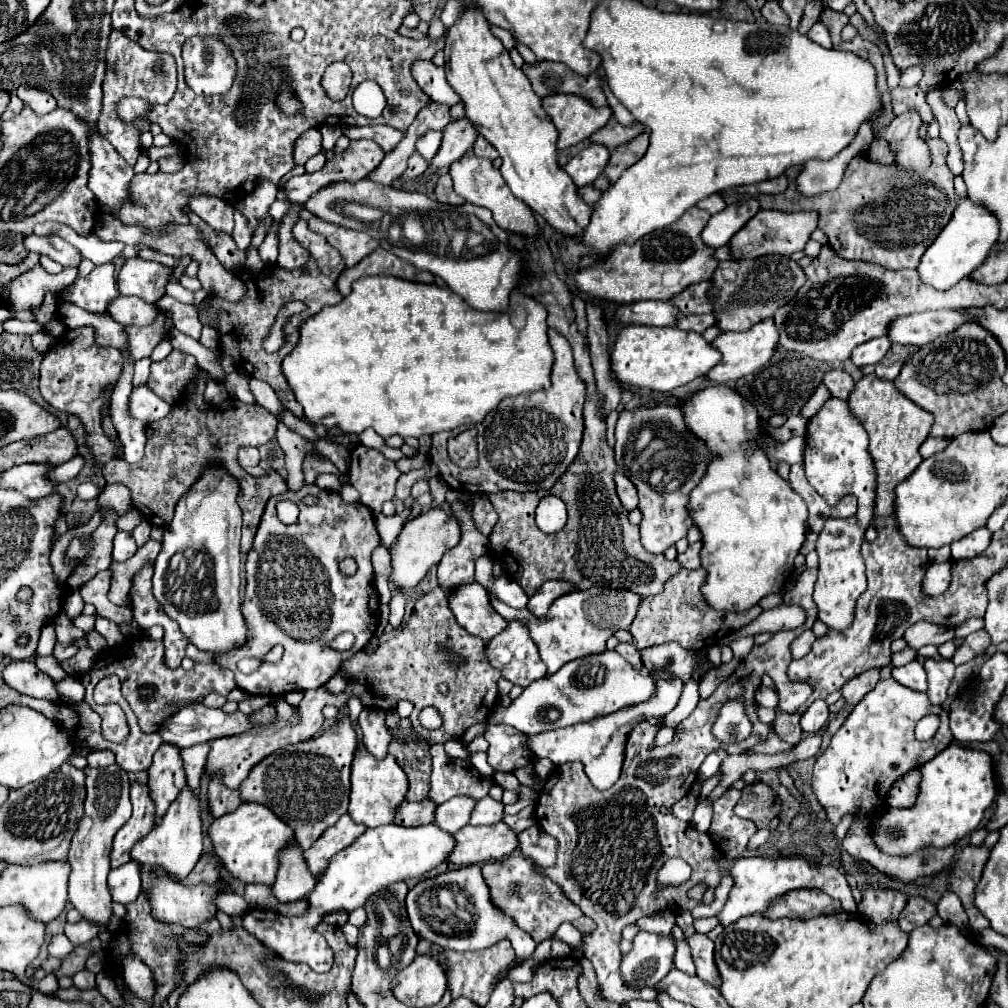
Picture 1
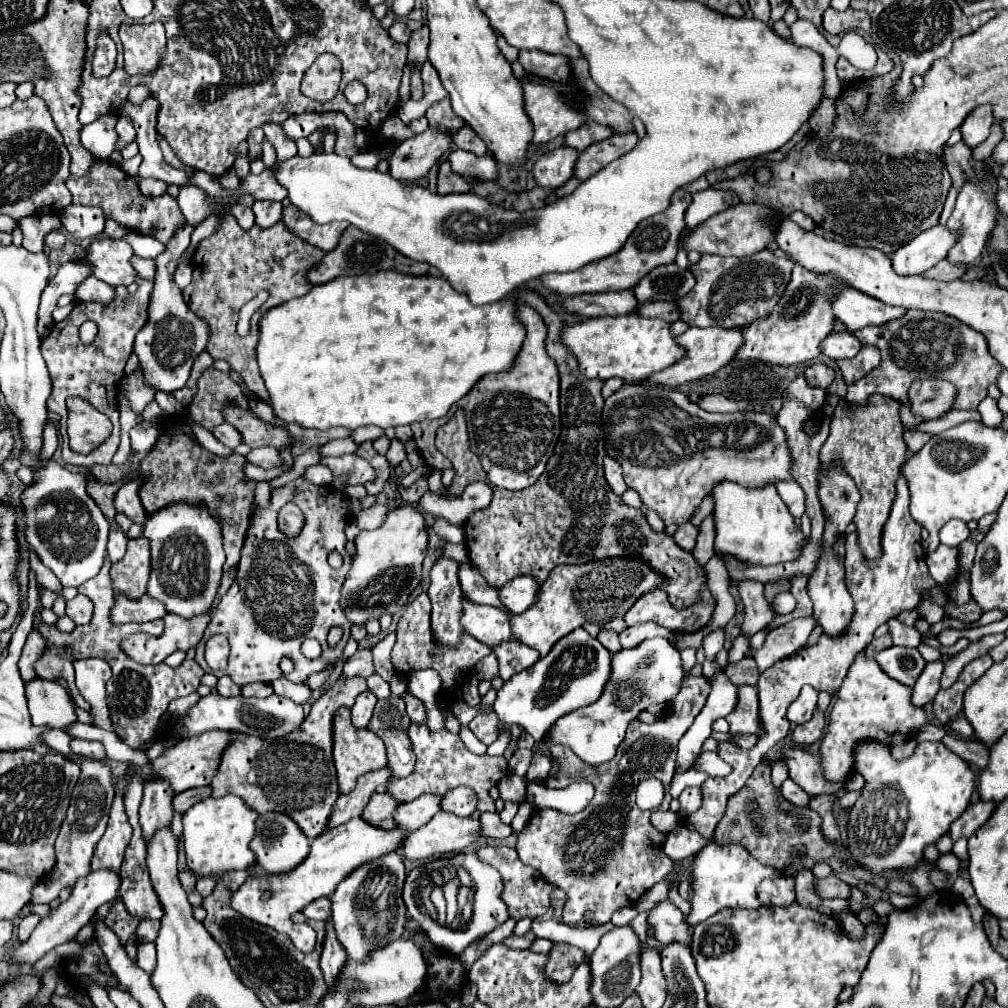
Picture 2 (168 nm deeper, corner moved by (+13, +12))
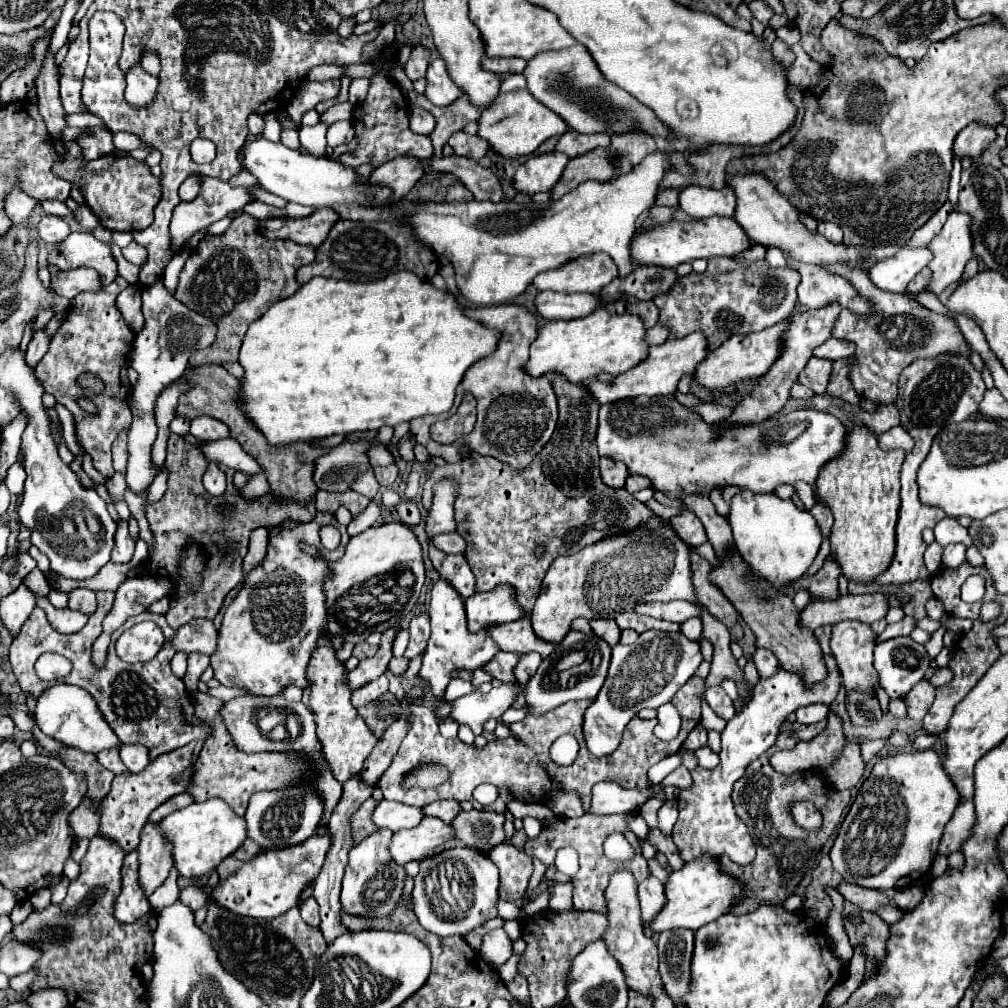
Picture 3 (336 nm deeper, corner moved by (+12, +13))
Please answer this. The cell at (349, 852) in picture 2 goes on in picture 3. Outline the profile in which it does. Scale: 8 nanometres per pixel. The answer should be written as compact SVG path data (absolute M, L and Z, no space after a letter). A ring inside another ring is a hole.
M312 835L304 843L294 847L280 847L274 851L262 851L258 857L246 861L236 873L220 881L208 893L208 901L224 907L236 915L272 919L284 915L288 909L298 905L300 893L318 877L324 857L330 847L330 835Z

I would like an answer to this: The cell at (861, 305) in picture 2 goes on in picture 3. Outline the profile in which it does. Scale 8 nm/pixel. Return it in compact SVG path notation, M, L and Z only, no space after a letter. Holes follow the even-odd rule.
M792 259L788 265L794 267L802 277L798 285L798 303L806 305L808 309L820 309L832 301L838 301L844 309L850 309L856 315L866 315L870 311L870 303L862 299L844 277L834 275L818 265L794 263Z

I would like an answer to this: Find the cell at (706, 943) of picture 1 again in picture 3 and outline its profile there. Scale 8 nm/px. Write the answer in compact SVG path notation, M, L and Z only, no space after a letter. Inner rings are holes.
M656 877L644 879L638 885L638 901L640 901L642 919L644 921L650 921L662 909L662 903L666 903L664 885Z

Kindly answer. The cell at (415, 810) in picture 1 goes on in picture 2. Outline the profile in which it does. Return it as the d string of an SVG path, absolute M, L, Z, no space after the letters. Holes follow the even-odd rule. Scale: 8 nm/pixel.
M375 792L369 800L369 804L363 810L363 818L373 824L373 826L381 826L381 828L395 828L393 824L393 812L397 810L397 800L393 800L393 796L379 794Z

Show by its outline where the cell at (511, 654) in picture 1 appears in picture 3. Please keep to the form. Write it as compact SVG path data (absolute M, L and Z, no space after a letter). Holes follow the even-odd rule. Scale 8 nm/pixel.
M526 653L522 655L522 659L518 661L516 669L514 669L514 675L520 683L528 683L528 679L534 675L534 671L540 667L542 663L542 657L538 653Z

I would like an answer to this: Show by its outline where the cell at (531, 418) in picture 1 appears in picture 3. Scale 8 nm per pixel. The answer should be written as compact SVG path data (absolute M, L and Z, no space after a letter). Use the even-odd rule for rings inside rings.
M494 305L494 307L464 307L464 313L470 319L480 321L484 327L500 331L498 347L494 355L480 359L466 371L460 387L470 391L478 401L478 421L472 433L464 435L452 445L434 445L430 437L430 417L412 419L410 433L416 443L424 445L430 455L444 457L448 463L456 463L460 459L460 447L468 445L480 455L492 455L500 461L510 463L516 469L524 469L532 463L538 451L548 443L556 429L556 395L548 377L532 379L528 373L522 371L522 365L528 361L530 341L538 335L536 317L520 305Z

